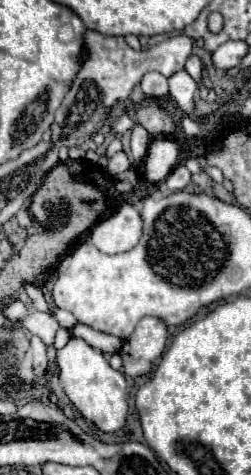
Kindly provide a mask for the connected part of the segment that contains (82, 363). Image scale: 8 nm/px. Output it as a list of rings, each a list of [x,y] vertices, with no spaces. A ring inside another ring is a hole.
[[[70,337],[70,341],[56,351],[56,363],[60,367],[60,381],[68,399],[98,429],[114,433],[124,427],[128,405],[126,405],[126,379],[120,371],[112,369],[102,351],[96,351],[80,337]]]

